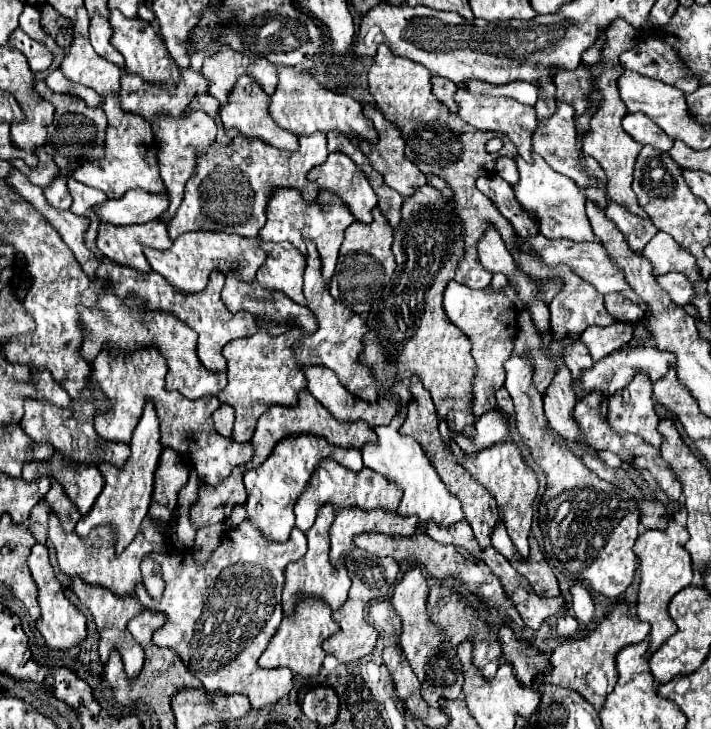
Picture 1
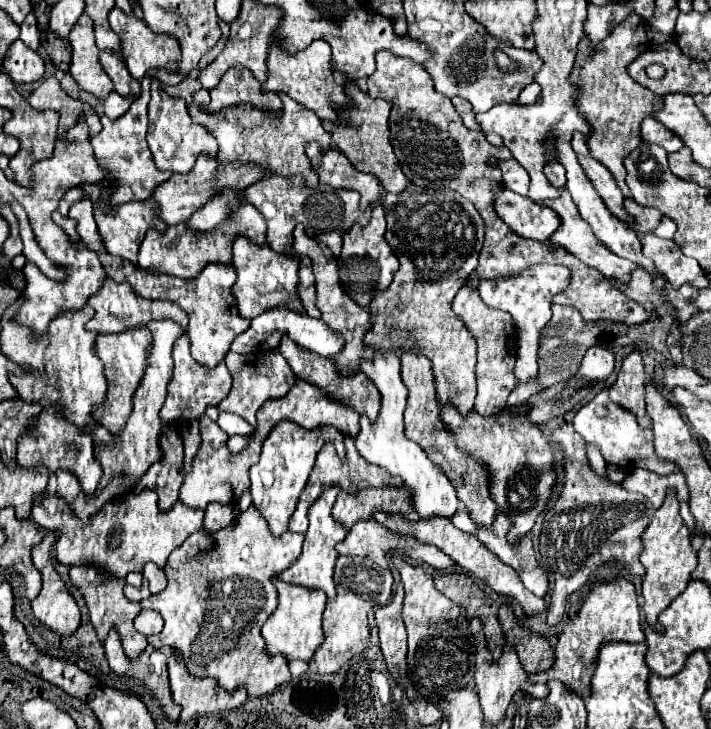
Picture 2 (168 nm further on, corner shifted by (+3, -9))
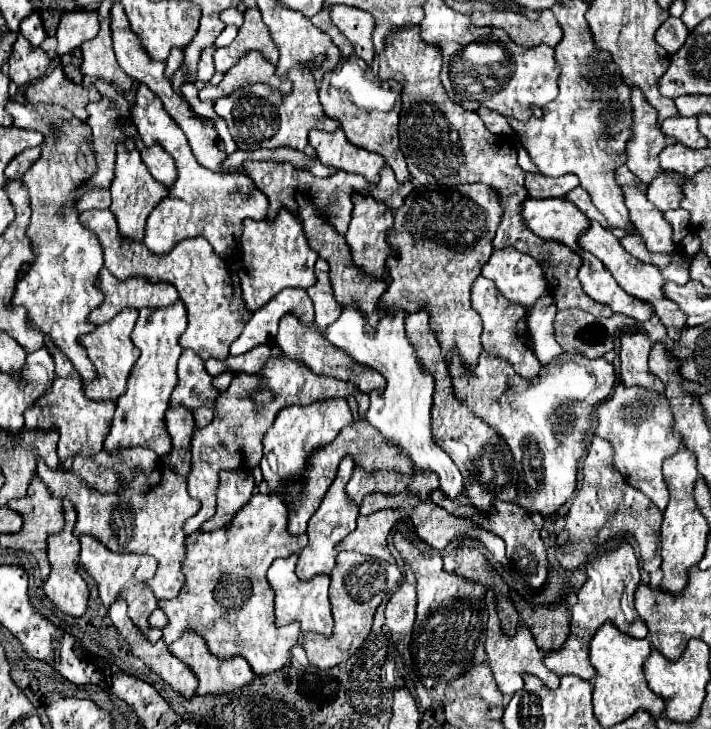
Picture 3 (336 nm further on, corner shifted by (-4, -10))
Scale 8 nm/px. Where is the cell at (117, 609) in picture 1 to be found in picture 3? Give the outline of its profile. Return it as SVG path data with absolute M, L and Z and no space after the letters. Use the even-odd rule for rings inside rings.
M79 535L79 541L81 541L79 563L97 581L97 585L99 585L99 597L101 597L103 605L111 607L113 601L125 599L127 605L129 605L129 615L131 615L133 623L141 629L141 633L145 637L149 637L151 643L159 641L161 639L161 629L149 627L149 615L159 605L157 605L157 597L153 595L153 591L147 587L147 579L151 579L155 575L155 571L157 571L157 561L153 557L149 557L149 555L113 553L105 545L101 545L101 541L97 543L97 539L93 535Z

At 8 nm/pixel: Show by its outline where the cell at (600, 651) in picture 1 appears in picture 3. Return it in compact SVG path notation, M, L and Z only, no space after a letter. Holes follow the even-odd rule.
M621 543L617 549L597 555L591 563L587 563L587 579L577 591L577 603L571 607L571 633L561 649L549 651L545 655L545 665L559 677L577 675L587 681L595 679L595 669L589 663L589 643L607 619L611 619L623 633L635 633L637 639L647 637L647 625L637 615L633 605L633 591L637 589L639 581L639 563L629 543Z

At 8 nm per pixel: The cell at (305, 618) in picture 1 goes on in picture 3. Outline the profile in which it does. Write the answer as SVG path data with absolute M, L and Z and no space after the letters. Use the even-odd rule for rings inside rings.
M297 553L283 557L283 559L275 559L267 571L267 579L269 585L275 593L275 617L277 617L277 625L287 625L293 621L301 623L301 631L315 631L315 633L323 633L323 635L331 635L333 629L333 617L331 617L331 605L329 605L329 597L327 597L327 589L329 589L329 575L315 575L309 581L301 581L295 575L295 563L297 563Z

